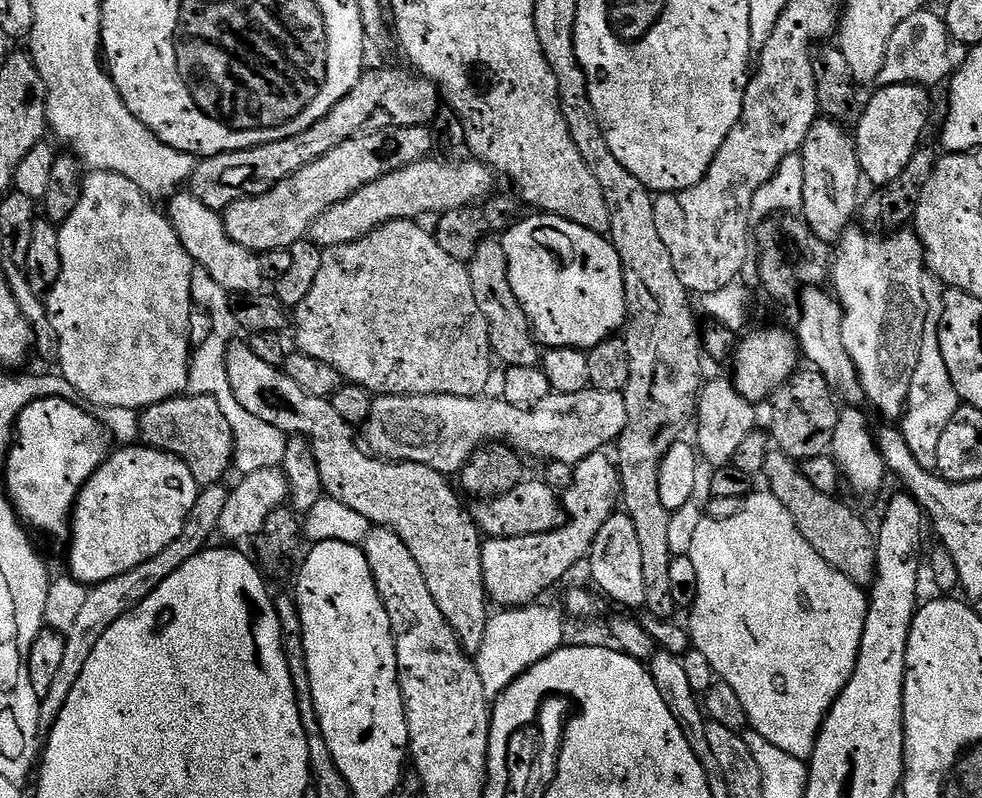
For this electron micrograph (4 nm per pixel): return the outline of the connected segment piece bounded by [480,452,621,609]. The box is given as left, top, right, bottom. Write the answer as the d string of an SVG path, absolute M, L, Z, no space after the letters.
M595 452L575 464L572 484L562 492L562 512L566 519L559 528L518 538L488 538L481 543L487 599L501 609L537 603L543 597L540 595L554 587L579 560L580 563L587 561L598 530L602 530L620 503L620 470L611 455Z

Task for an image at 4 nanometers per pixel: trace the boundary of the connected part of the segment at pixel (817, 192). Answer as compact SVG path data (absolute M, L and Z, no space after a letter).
M817 118L806 134L806 142L799 150L802 158L802 206L800 212L810 230L823 244L839 245L848 224L858 212L862 200L860 182L862 173L856 153L853 133L844 129L843 123L827 118Z

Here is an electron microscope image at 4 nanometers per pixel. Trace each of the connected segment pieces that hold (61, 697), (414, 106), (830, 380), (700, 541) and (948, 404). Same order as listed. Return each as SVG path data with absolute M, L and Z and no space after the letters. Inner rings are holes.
M218 483L212 484L209 488L201 488L200 496L194 502L194 510L182 534L178 534L178 538L174 538L174 542L170 542L170 546L162 550L162 554L151 556L146 562L134 566L134 570L126 570L126 574L118 574L118 578L110 578L88 588L86 602L79 611L74 626L64 637L66 650L61 666L55 674L54 683L50 686L50 694L43 696L40 701L41 729L51 730L56 725L58 714L62 714L62 706L66 706L66 698L70 698L70 690L74 690L74 682L78 682L78 674L82 674L94 646L98 646L98 638L102 638L102 634L106 634L106 630L110 630L110 626L114 626L114 622L118 622L118 618L122 618L124 613L142 603L154 590L158 590L158 586L162 586L162 582L166 582L166 578L170 578L170 574L174 574L178 566L190 562L190 558L194 558L209 547L211 540L208 539L212 535L214 537L217 535L222 510L226 506L229 489L224 487L223 483Z
M376 68L364 75L340 102L318 122L300 134L282 138L278 142L266 142L253 148L237 152L223 152L217 156L205 156L192 172L190 191L206 206L223 210L247 196L259 196L262 186L282 182L290 174L302 170L334 146L342 146L355 136L385 132L387 128L419 128L430 124L430 120L442 112L440 90L415 71L403 72L400 68ZM264 184L264 185L260 185Z
M808 286L799 293L800 300L800 332L798 331L798 343L803 359L808 360L813 369L824 375L828 385L837 397L844 402L859 401L864 395L858 370L846 350L846 342L842 342L842 318L844 309L840 301L836 299L831 291L823 292L820 286Z
M767 490L755 492L753 491L741 503L736 516L721 520L706 518L702 522L698 522L698 530L694 533L694 542L687 555L694 562L694 570L698 574L698 594L690 609L692 617L688 620L688 628L686 624L686 632L688 630L692 635L691 647L701 651L710 662L715 675L721 681L728 683L731 689L738 694L751 731L762 734L762 738L766 738L766 742L770 742L774 746L778 746L778 750L786 750L786 754L808 762L812 759L812 751L816 745L820 728L828 717L833 702L840 697L841 690L846 686L846 682L850 682L856 669L864 619L868 613L869 597L861 585L852 582L846 574L834 570L834 566L830 566L830 562L826 562L826 558L822 558L822 554L818 554L818 550L814 550L814 546L810 546L810 542L806 542L806 538L802 538L798 526L794 526L794 518L790 518L786 506L782 506L782 502L778 502L778 498L774 498Z
M926 274L922 278L922 295L926 298L926 326L922 330L918 370L914 370L906 411L902 417L902 431L906 446L910 446L910 454L918 458L918 466L931 469L935 469L938 462L938 441L942 438L942 430L946 430L946 422L950 422L950 418L954 418L962 406L960 396L954 390L950 370L946 370L946 358L942 358L940 349L940 323L944 313L945 291L945 284L936 276Z

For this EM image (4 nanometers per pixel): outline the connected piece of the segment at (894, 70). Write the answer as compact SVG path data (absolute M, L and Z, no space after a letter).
M925 10L910 14L910 18L906 18L906 22L898 26L898 30L894 30L894 38L890 38L890 46L886 46L886 66L882 66L879 83L943 85L954 71L952 52L948 49L948 44L950 45L948 27L937 13L935 16L932 10Z

